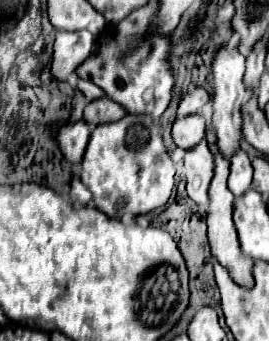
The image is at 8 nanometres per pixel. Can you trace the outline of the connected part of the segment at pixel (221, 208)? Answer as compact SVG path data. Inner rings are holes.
M207 131L207 143L209 143L209 147L211 147L213 155L215 155L215 177L213 177L213 183L209 187L209 213L207 213L211 253L213 253L213 259L217 259L219 263L225 263L225 267L229 267L229 271L233 271L233 279L237 279L245 287L251 287L253 285L253 277L251 277L249 267L253 267L253 259L245 257L245 253L241 251L241 243L239 243L238 233L235 231L235 223L233 223L233 199L235 197L227 189L229 163L225 163L225 159L221 159L221 155L217 155L217 147L213 147L213 135L209 135L209 131Z

